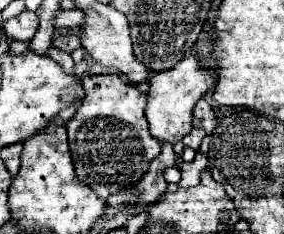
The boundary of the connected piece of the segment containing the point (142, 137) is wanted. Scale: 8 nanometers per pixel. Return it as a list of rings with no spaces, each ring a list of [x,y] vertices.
[[[115,74],[85,76],[81,84],[85,90],[85,98],[79,110],[73,114],[73,118],[69,118],[65,124],[69,134],[69,148],[71,148],[77,178],[83,180],[99,198],[109,198],[111,194],[121,192],[123,188],[129,188],[131,184],[135,184],[147,172],[151,160],[161,154],[161,142],[149,134],[149,124],[145,118],[147,94],[141,92],[137,86],[123,82]]]

